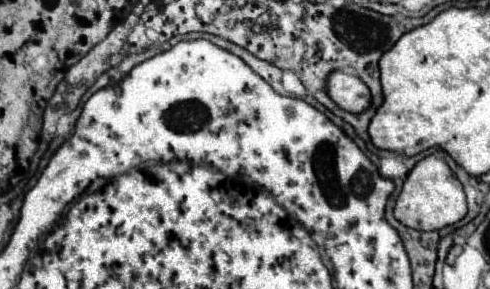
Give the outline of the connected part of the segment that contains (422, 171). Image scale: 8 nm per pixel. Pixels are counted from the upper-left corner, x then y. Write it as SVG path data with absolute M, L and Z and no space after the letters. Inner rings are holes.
M428 155L420 163L416 163L416 167L408 173L404 187L394 205L394 217L402 225L418 231L434 231L446 225L454 225L466 215L466 211L468 207L466 207L462 183L456 179L448 163L434 155Z

